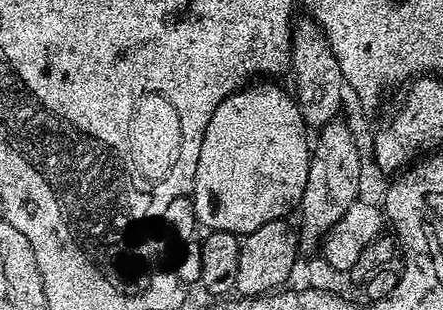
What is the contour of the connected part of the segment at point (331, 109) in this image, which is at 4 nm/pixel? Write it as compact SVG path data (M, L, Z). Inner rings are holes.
M308 17L298 18L293 24L293 41L289 53L291 64L291 76L293 75L292 94L297 100L297 108L301 110L301 116L306 128L320 129L326 127L331 120L338 118L341 112L341 94L346 94L345 78L341 76L341 66L327 41L325 31L317 24L316 19Z

